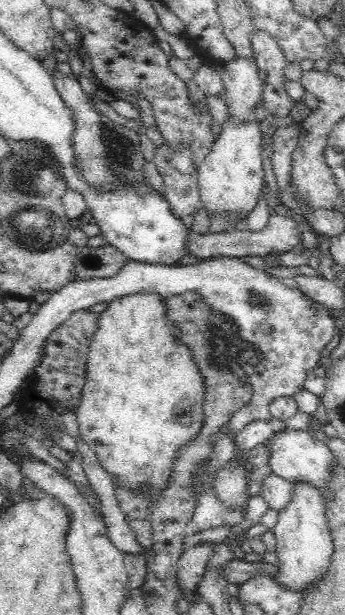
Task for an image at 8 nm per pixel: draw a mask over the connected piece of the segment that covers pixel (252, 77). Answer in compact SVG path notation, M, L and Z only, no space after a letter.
M236 58L227 64L215 65L215 70L224 85L220 98L236 120L247 122L248 116L259 113L257 106L262 100L264 82L258 78L256 62Z

